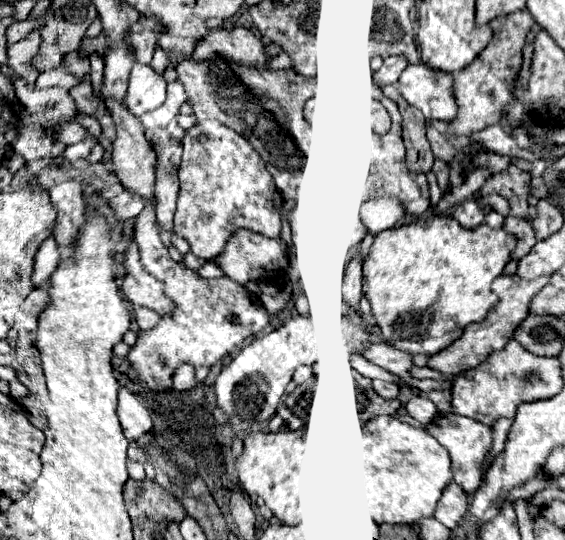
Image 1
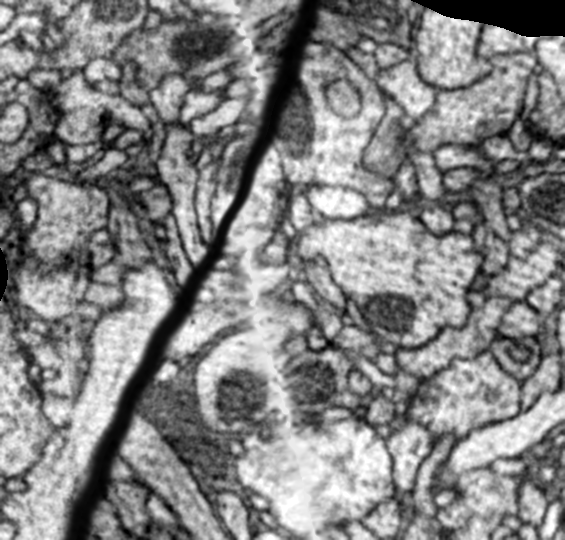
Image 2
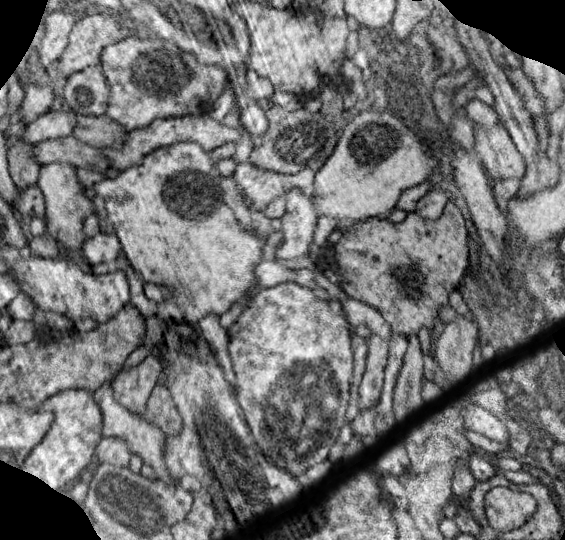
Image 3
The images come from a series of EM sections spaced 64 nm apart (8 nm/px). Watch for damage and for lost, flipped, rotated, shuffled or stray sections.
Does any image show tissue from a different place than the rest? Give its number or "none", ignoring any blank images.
none

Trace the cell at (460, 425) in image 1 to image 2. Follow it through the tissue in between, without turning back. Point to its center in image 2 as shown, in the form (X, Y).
(410, 447)

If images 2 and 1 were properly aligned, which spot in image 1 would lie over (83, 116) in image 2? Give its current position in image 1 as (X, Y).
(37, 127)

